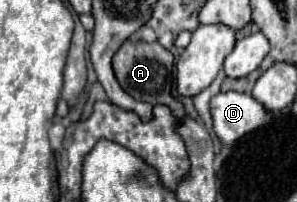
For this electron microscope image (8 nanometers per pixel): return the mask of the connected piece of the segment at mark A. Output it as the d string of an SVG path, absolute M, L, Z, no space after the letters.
M125 40L125 44L121 44L121 48L115 52L113 56L113 72L115 78L119 80L121 88L133 96L135 100L141 102L149 102L149 104L167 104L173 114L183 120L187 118L185 106L173 98L171 88L173 88L173 64L175 58L169 50L165 50L159 42L133 42L133 40Z

